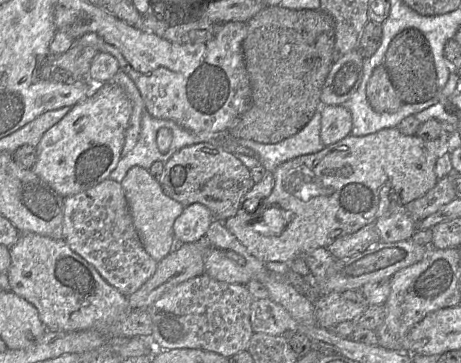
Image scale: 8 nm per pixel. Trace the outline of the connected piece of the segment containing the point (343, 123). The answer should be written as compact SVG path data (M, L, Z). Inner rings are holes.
M324 105L321 110L320 138L327 146L351 134L352 116L345 105Z

